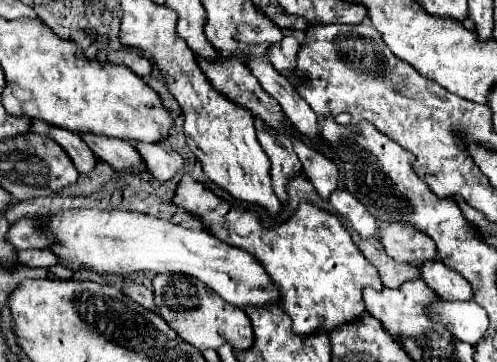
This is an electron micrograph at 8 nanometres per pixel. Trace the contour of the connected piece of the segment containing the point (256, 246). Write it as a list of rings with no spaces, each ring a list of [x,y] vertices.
[[[182,175],[172,201],[208,225],[214,237],[244,249],[260,261],[280,289],[280,307],[290,315],[292,329],[300,337],[318,329],[330,333],[334,325],[358,319],[366,311],[362,289],[368,285],[382,289],[378,269],[360,253],[342,219],[312,203],[300,203],[286,221],[266,227],[256,211],[234,207],[190,175]]]

